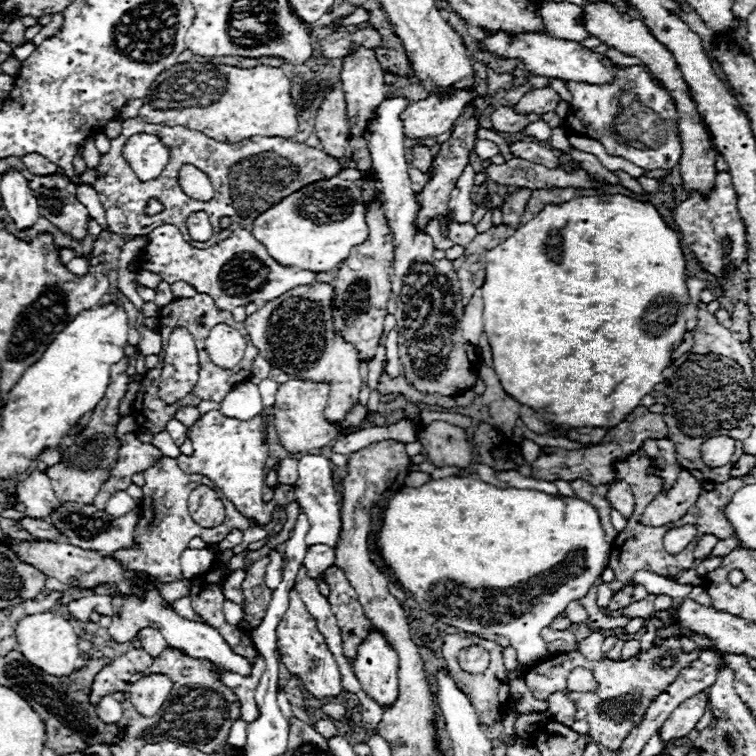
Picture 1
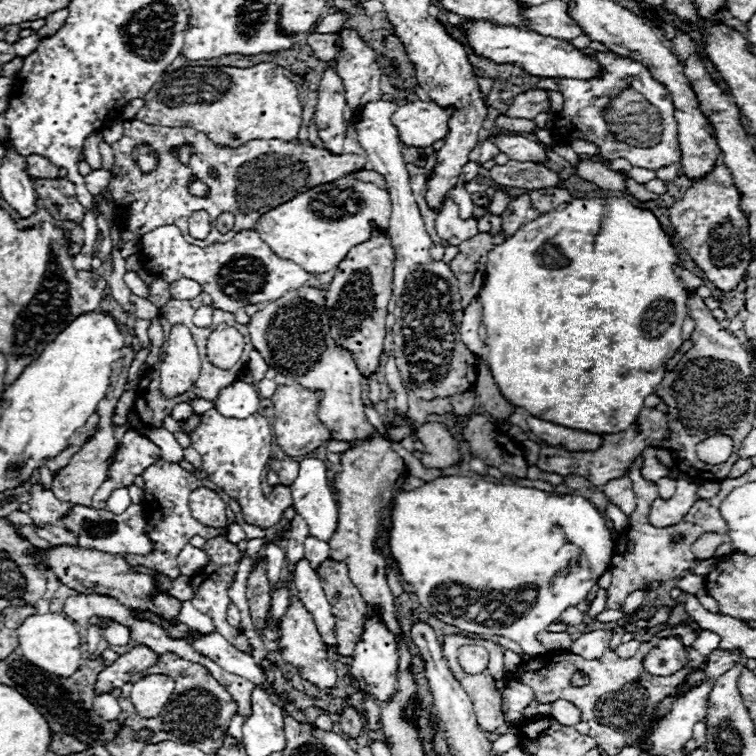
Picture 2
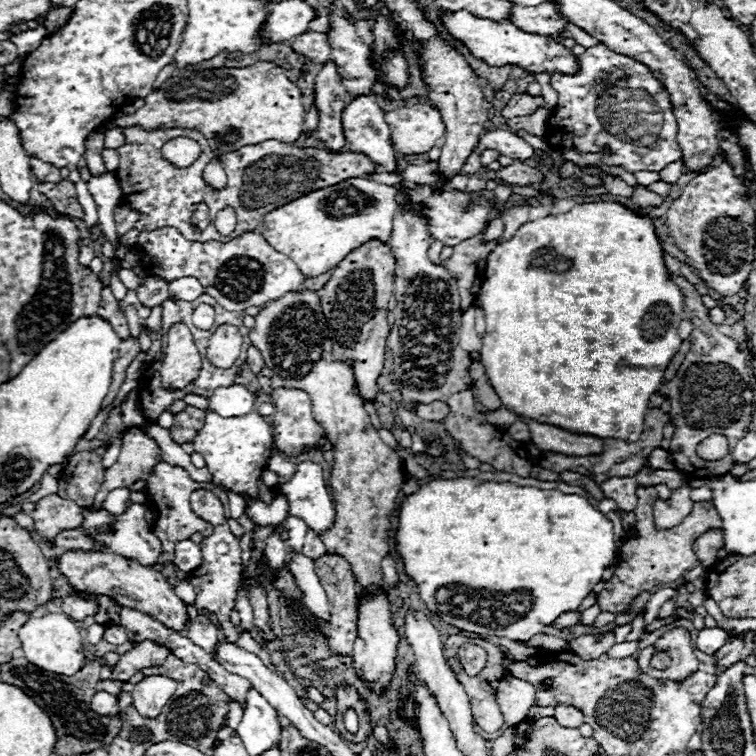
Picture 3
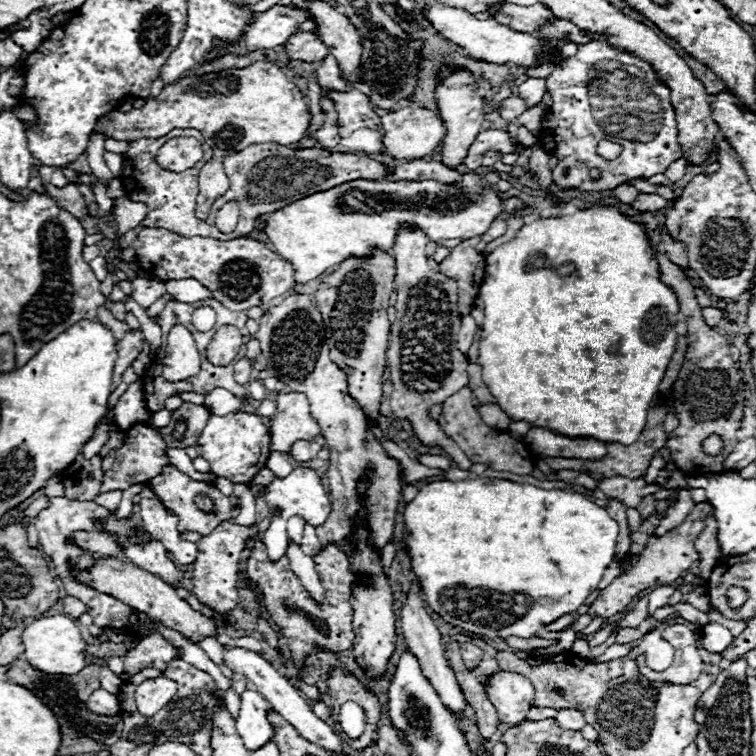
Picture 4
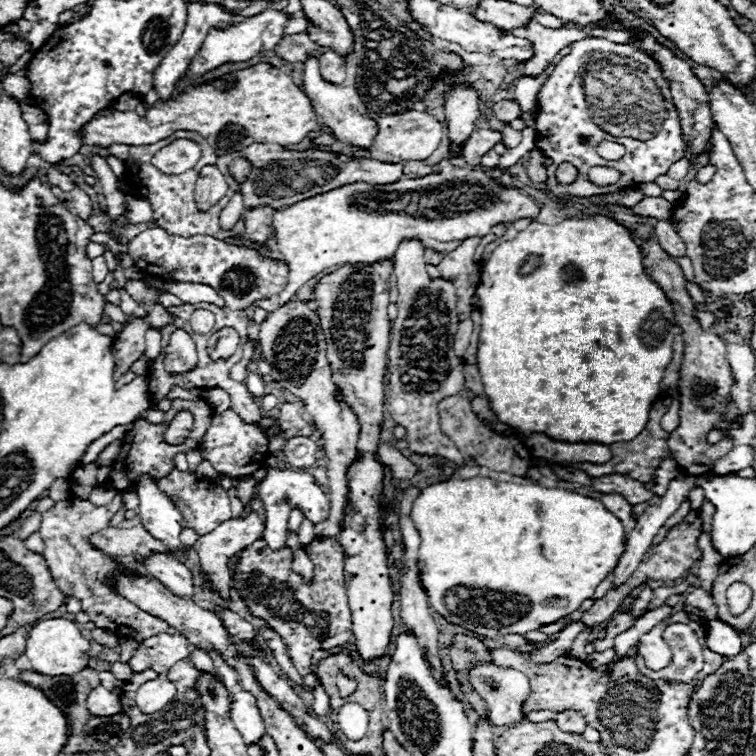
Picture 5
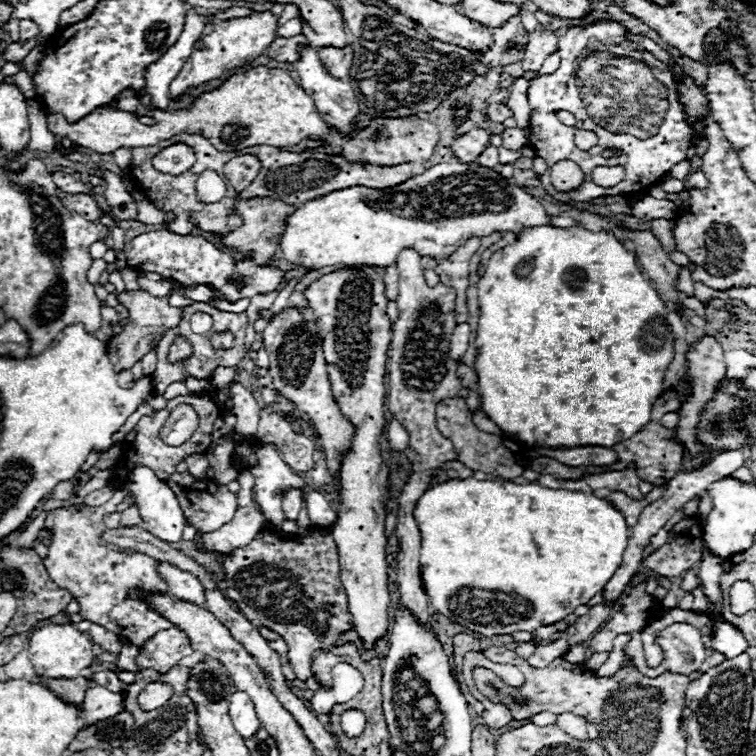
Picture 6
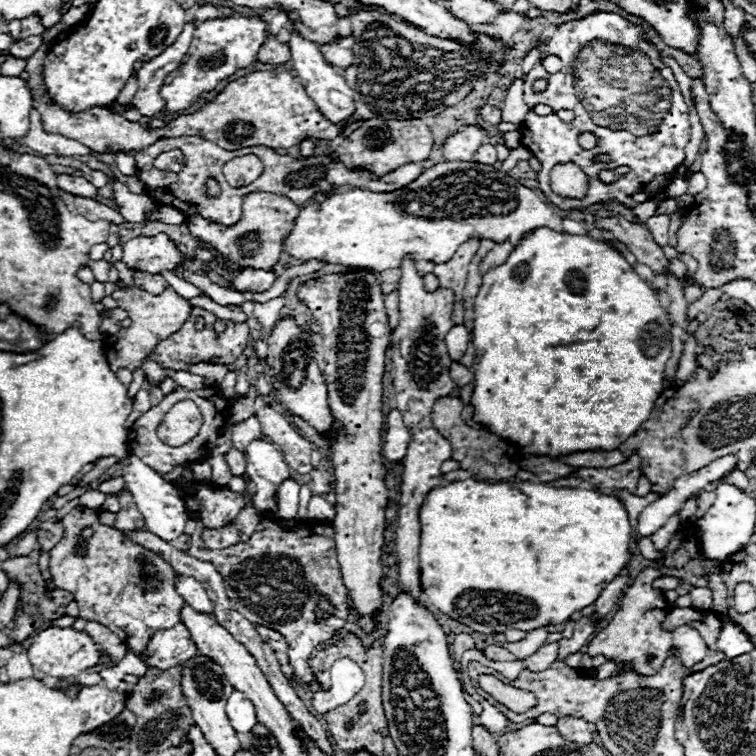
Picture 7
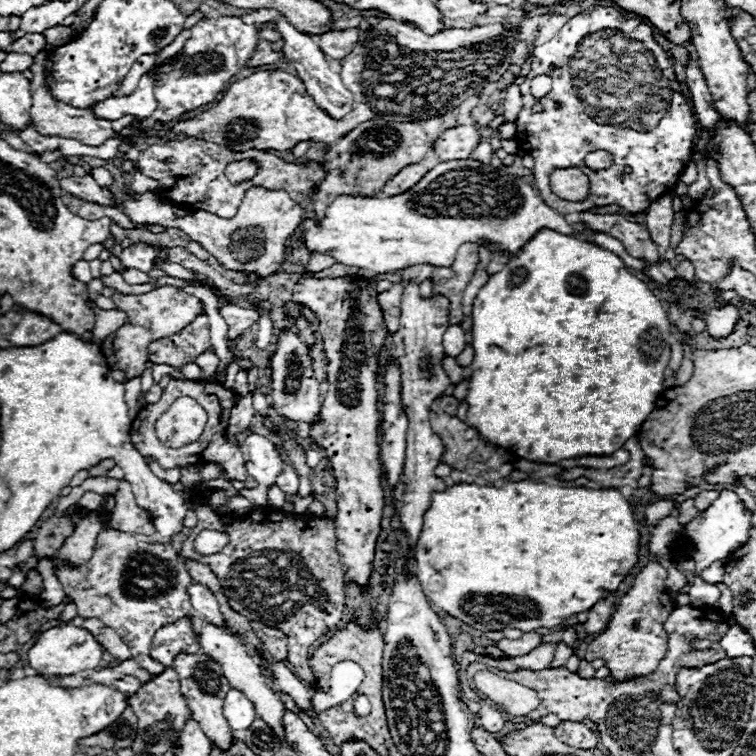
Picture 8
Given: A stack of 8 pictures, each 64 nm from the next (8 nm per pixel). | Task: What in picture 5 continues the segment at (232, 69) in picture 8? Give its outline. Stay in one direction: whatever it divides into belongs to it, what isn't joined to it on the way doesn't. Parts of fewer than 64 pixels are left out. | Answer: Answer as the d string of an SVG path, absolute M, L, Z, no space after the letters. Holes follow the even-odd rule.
M264 10L264 12L256 14L256 16L244 18L244 20L238 22L238 24L232 24L232 26L226 26L226 28L208 30L202 48L198 50L196 58L192 58L188 70L184 72L184 76L182 76L180 80L198 78L198 76L204 76L204 74L210 72L210 70L216 70L218 66L222 66L222 64L226 64L226 62L244 62L244 60L254 58L258 52L272 50L272 48L278 44L278 40L284 36L284 26L286 26L286 22L288 22L288 16L286 16L284 12L278 12L278 10Z

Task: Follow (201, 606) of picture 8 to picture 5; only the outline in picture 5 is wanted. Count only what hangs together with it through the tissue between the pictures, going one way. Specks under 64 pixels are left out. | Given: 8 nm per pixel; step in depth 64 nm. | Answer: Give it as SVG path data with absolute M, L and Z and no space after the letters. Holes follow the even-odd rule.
M152 554L144 558L144 562L146 562L148 572L154 578L158 578L168 590L174 590L174 594L180 594L180 596L194 596L196 592L194 576L184 564L178 564L166 554Z

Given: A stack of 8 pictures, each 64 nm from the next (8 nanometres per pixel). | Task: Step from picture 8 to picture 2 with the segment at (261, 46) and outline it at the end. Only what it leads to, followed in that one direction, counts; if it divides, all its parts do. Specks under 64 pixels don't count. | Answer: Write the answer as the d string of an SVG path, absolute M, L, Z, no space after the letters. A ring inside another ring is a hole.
M308 34L306 36L306 44L310 46L312 54L318 58L318 60L324 60L324 62L330 62L334 60L334 54L338 50L338 46L334 44L338 40L338 34Z

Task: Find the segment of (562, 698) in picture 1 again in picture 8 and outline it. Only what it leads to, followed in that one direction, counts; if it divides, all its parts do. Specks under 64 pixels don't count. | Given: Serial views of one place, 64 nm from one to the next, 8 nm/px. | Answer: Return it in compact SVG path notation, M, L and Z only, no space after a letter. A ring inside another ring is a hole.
M560 722L554 728L554 734L560 742L564 742L568 746L574 746L574 748L590 750L590 748L598 746L596 732L586 728L582 722Z

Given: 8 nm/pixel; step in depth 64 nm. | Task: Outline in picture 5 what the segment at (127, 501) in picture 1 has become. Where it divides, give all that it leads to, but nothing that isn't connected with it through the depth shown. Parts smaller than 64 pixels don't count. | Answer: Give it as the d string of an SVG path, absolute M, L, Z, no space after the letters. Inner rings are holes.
M96 488L92 494L90 494L90 502L94 504L94 506L106 506L108 502L112 502L112 498L116 496L118 492L116 490L106 490L106 488Z

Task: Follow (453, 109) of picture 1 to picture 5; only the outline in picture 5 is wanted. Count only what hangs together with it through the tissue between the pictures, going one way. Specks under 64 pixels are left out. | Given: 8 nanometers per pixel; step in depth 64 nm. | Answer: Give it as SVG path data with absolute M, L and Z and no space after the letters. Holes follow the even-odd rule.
M408 110L402 114L392 114L392 116L382 116L378 118L378 134L374 136L374 142L370 148L366 148L370 152L372 160L378 162L388 162L388 164L396 164L396 162L410 162L410 160L426 160L428 156L432 156L432 152L438 148L442 140L442 124L426 114L426 112L416 112L416 110Z

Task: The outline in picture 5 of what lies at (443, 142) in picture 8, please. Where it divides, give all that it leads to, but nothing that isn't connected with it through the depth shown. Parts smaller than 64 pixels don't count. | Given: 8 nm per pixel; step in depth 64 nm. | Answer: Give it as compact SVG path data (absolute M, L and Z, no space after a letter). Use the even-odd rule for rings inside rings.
M480 128L474 130L474 134L470 134L470 138L460 146L460 156L470 164L470 166L478 166L480 158L494 148L496 142L502 142L502 134L488 130L488 128Z

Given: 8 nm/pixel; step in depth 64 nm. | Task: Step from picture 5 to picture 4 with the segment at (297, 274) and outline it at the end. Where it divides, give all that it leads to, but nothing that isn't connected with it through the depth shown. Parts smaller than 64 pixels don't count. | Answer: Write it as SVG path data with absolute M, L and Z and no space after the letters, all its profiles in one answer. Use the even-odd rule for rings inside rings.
M474 172L462 174L462 182L454 184L442 184L438 180L354 180L272 212L264 232L272 240L276 252L294 266L298 286L318 278L350 256L368 258L374 248L390 252L398 230L404 226L420 228L428 240L438 246L454 248L462 240L482 236L502 214L516 214L526 208L524 200L518 196L504 198L496 186L486 184L484 178Z

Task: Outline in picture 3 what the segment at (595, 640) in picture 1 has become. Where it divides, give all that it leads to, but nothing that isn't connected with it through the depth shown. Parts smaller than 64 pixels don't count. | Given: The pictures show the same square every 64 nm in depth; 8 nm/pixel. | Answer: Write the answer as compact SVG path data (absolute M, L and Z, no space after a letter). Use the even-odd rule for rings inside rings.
M606 634L600 642L594 642L594 638L590 636L580 636L576 640L570 640L570 646L568 650L574 652L576 656L584 658L584 660L594 660L594 658L600 658L602 654L606 654L606 650L614 644L614 634Z

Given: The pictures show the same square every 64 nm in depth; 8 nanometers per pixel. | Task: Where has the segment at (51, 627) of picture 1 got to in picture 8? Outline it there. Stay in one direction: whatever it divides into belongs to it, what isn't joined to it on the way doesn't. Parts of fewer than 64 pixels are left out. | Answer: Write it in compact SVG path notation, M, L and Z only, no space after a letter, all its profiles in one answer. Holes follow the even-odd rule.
M66 624L42 632L36 644L28 650L28 662L36 672L44 676L72 676L82 670L94 670L100 664L102 654L104 654L102 644L86 628ZM82 644L84 644L84 652L78 652L78 646Z

